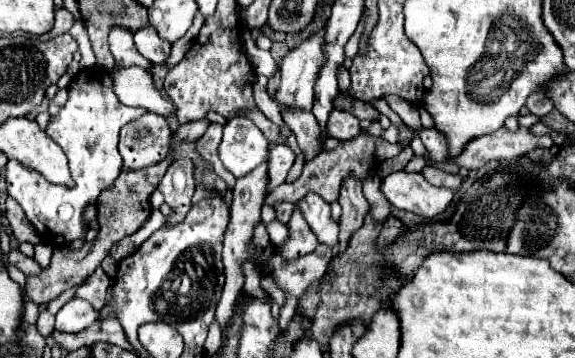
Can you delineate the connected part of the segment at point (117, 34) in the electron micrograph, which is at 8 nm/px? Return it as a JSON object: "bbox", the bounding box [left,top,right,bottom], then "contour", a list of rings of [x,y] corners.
{"bbox":[109,27,153,71],"contour":[[[113,27],[109,33],[109,47],[111,53],[115,57],[115,67],[143,67],[145,71],[151,71],[153,63],[149,63],[149,59],[145,59],[135,43],[133,43],[133,35],[127,29],[121,27]]]}

